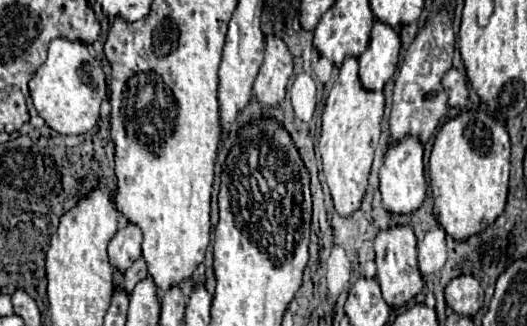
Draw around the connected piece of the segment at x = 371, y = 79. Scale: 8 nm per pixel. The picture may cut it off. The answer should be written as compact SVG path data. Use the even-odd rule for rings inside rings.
M377 19L369 45L365 53L359 55L359 77L365 89L383 89L383 85L393 77L397 69L399 49L399 33L391 25Z

